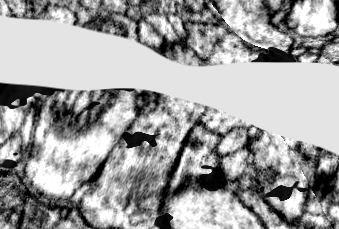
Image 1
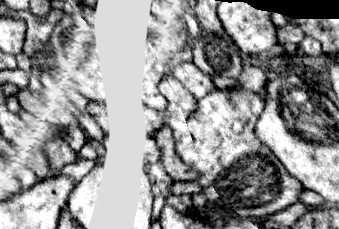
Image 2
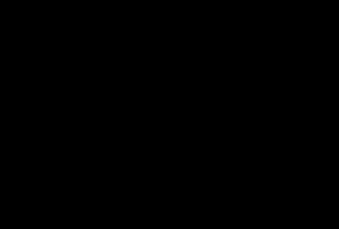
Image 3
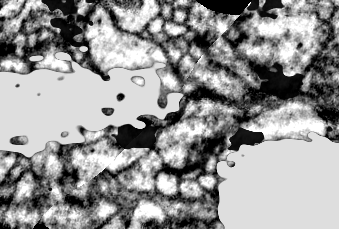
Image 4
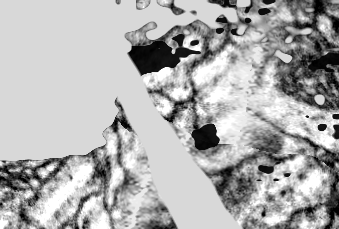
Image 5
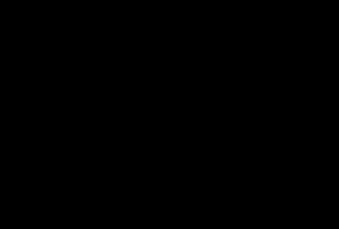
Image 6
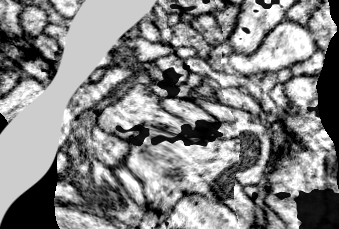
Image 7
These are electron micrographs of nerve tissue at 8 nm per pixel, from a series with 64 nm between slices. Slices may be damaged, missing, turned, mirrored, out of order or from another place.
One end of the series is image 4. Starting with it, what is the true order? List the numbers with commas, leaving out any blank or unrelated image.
4, 1, 5, 7, 2

